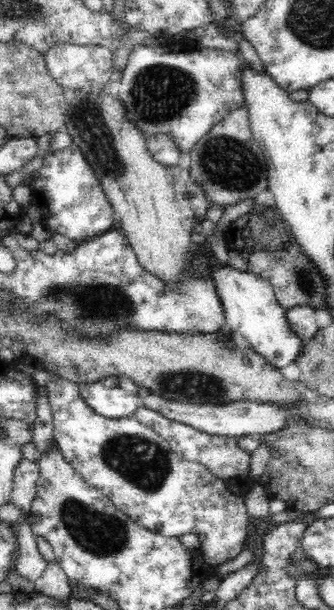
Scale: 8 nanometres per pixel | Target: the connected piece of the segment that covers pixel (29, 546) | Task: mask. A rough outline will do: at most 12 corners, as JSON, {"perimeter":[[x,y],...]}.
{"perimeter":[[26,521],[19,524],[16,572],[35,582],[47,560]]}

